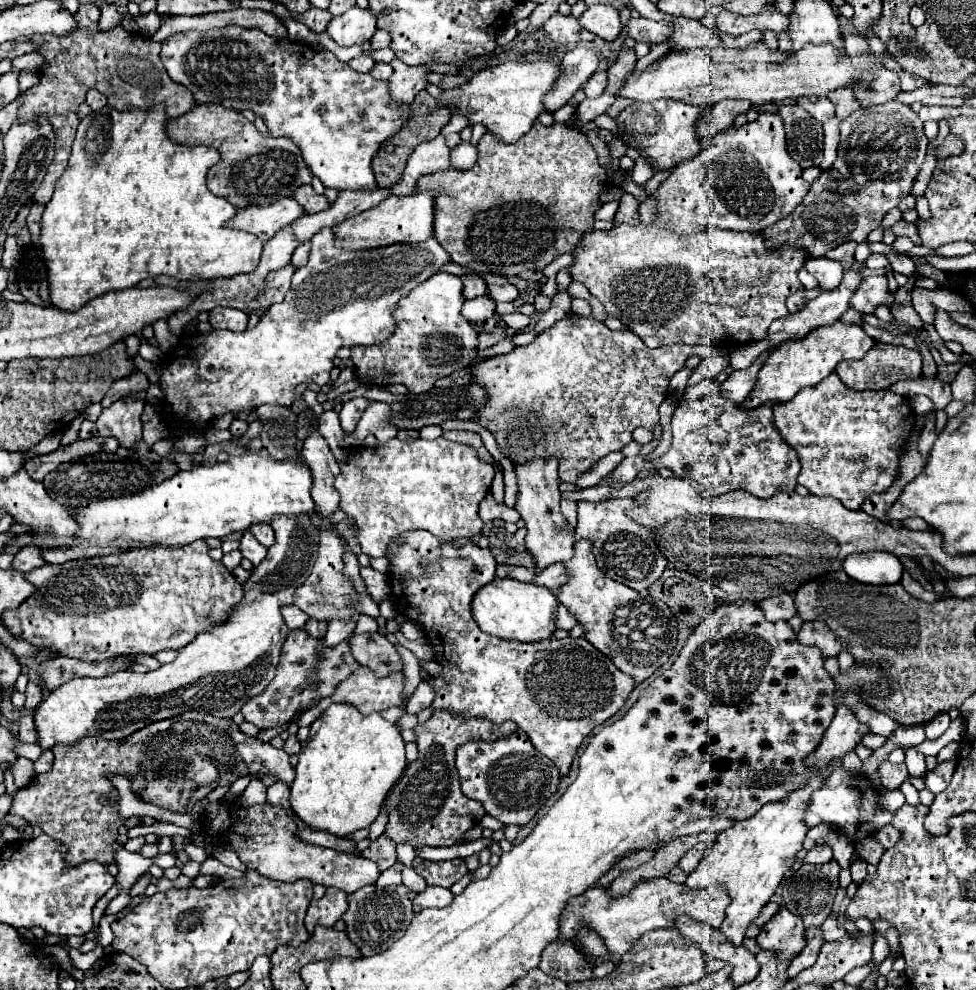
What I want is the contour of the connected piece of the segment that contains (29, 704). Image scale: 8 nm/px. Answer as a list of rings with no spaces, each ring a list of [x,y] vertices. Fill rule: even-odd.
[[[30,681],[28,689],[26,689],[26,709],[34,709],[40,705],[40,701],[44,699],[44,687],[38,681]]]

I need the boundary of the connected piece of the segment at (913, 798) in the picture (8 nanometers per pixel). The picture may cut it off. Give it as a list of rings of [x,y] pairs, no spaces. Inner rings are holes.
[[[908,777],[904,783],[902,783],[900,791],[902,791],[902,795],[906,797],[906,803],[908,803],[908,805],[918,805],[918,803],[920,803],[920,799],[918,799],[918,791],[912,787],[910,777]]]

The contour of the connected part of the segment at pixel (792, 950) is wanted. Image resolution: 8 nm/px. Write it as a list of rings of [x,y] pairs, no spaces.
[[[784,905],[780,911],[762,927],[756,937],[762,949],[774,949],[782,959],[796,957],[806,945],[806,929],[802,917],[790,913]]]

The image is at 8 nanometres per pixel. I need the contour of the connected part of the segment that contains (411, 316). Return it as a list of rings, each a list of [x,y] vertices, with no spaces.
[[[436,273],[408,297],[404,297],[394,311],[398,329],[392,337],[378,345],[354,347],[352,363],[356,365],[356,377],[362,385],[394,385],[402,383],[410,393],[424,393],[434,387],[436,379],[448,377],[450,373],[464,369],[476,357],[476,329],[460,313],[464,295],[462,279],[450,273]]]

